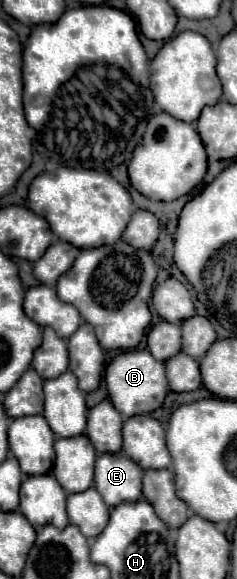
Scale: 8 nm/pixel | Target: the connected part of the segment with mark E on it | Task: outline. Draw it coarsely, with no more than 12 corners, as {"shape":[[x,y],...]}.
{"shape":[[124,452],[96,460],[94,488],[114,508],[138,500],[144,470]]}

